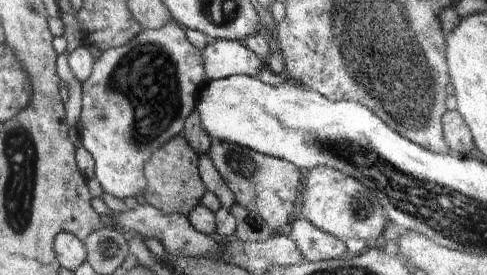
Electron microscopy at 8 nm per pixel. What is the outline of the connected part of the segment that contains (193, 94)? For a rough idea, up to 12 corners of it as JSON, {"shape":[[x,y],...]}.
{"shape":[[174,20],[95,60],[78,131],[103,192],[197,108],[202,50]]}

